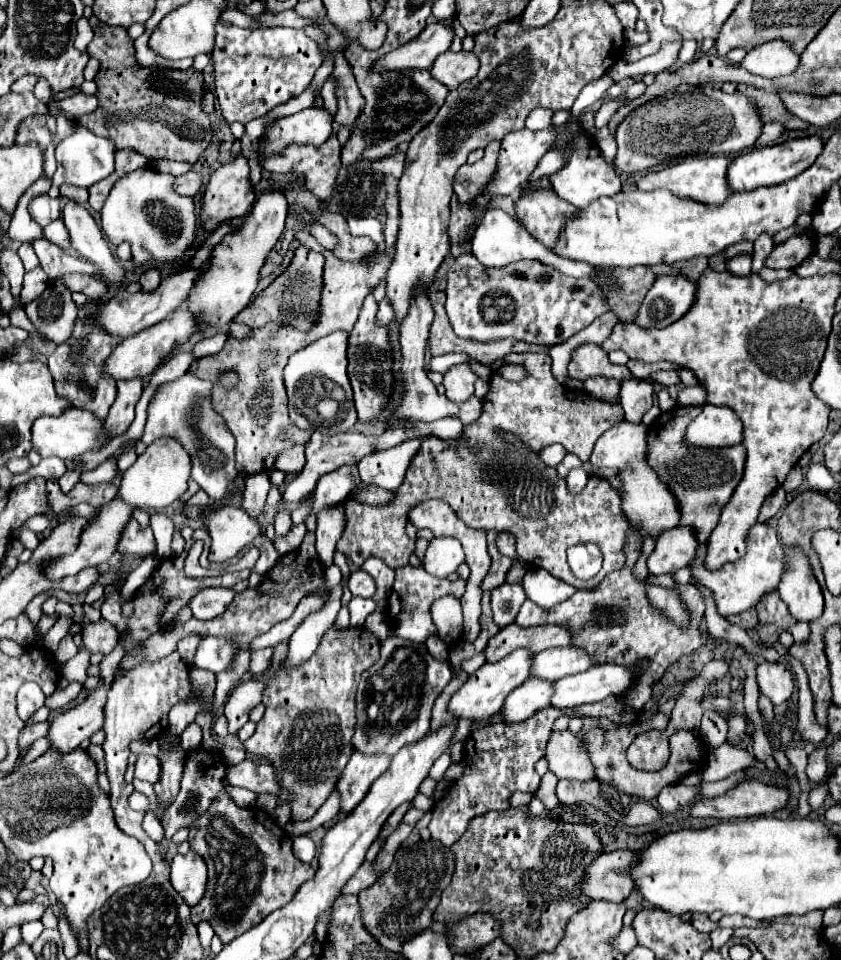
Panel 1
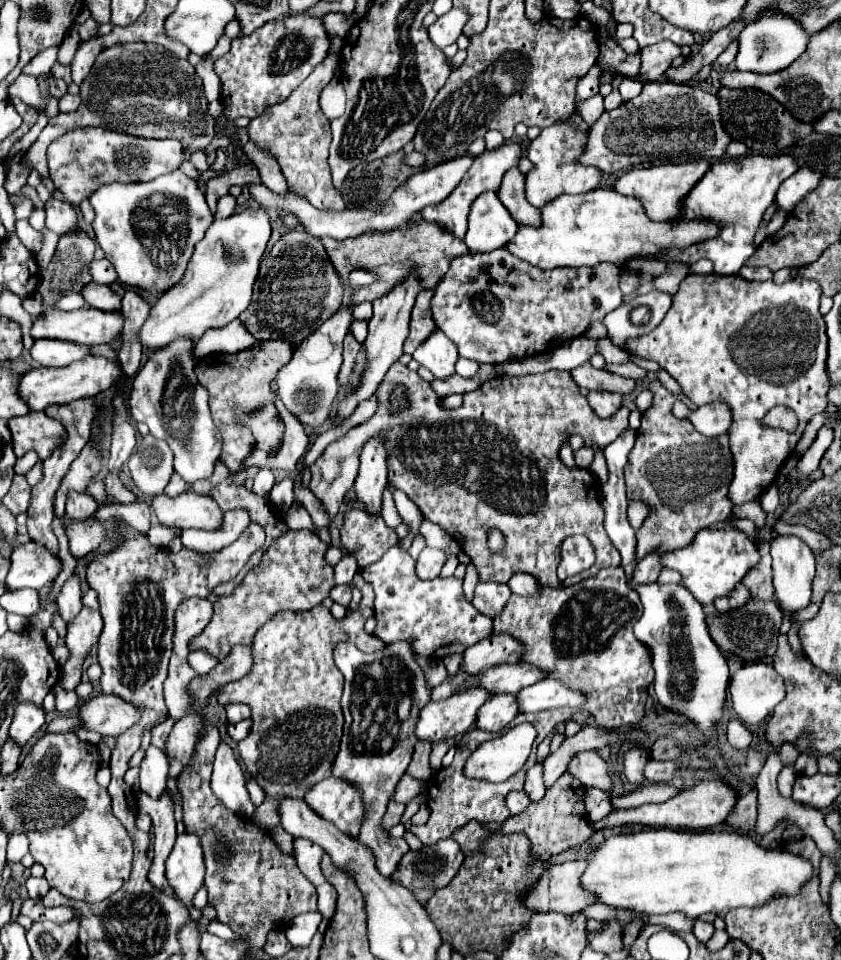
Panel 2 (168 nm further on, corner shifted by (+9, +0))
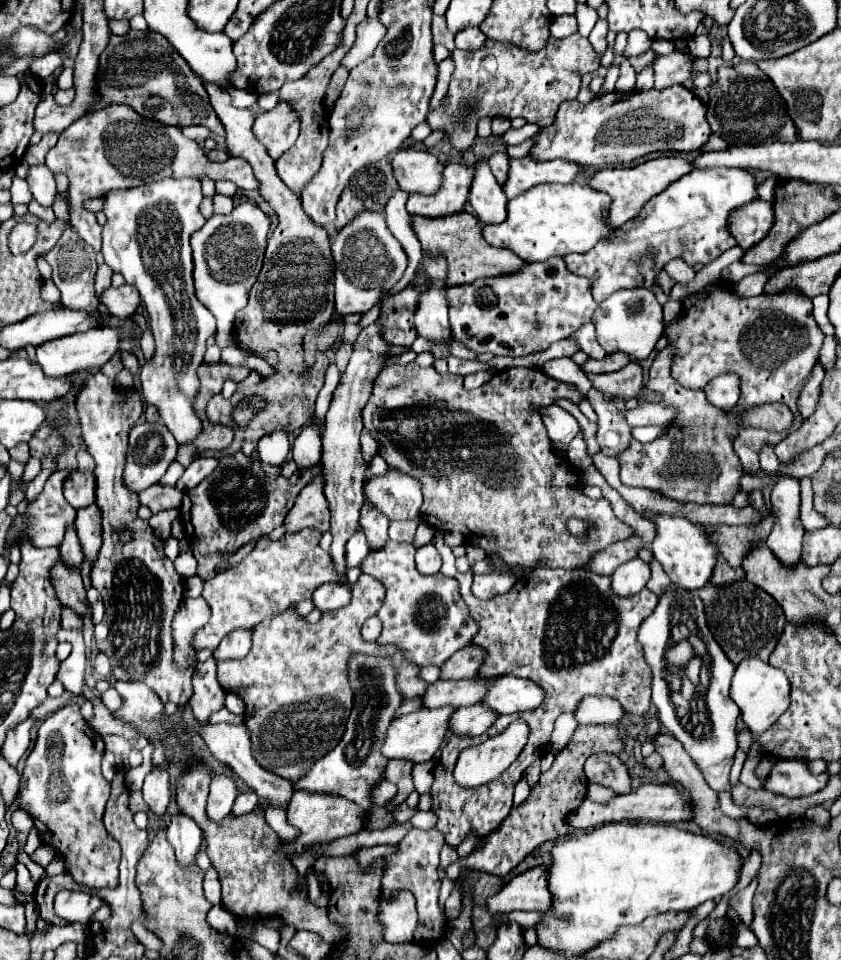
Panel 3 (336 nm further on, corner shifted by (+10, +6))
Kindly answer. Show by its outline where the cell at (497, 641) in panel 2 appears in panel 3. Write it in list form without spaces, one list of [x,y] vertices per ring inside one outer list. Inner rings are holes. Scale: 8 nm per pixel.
[[[465,646],[441,666],[441,680],[475,678],[481,664],[481,650],[477,646]]]

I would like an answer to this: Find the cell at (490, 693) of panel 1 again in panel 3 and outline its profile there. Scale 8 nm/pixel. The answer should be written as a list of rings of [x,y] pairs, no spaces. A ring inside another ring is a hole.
[[[417,710],[413,714],[407,714],[407,716],[393,720],[393,724],[387,730],[385,744],[381,748],[383,758],[407,760],[413,764],[431,760],[435,756],[435,752],[439,750],[443,738],[449,732],[449,714],[453,714],[453,710]]]

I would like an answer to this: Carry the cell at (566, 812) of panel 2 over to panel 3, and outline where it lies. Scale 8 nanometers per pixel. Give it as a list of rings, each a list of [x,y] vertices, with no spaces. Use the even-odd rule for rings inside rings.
[[[595,724],[577,726],[569,744],[557,754],[551,770],[541,772],[541,778],[531,788],[531,794],[527,796],[527,800],[511,810],[511,816],[499,826],[497,832],[487,836],[487,842],[481,850],[473,850],[469,858],[453,862],[447,868],[447,876],[455,880],[461,874],[461,868],[479,870],[479,872],[487,872],[493,876],[507,876],[539,844],[571,834],[573,828],[569,828],[565,818],[569,812],[577,810],[577,806],[587,796],[587,778],[583,774],[585,760],[597,752],[609,752],[609,754],[623,752],[625,748],[623,740],[625,736],[617,726],[595,726]]]

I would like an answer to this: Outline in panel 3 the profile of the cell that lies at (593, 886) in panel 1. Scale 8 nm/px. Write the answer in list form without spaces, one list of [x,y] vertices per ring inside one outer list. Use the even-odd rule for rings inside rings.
[[[531,868],[515,876],[487,900],[487,910],[491,914],[509,914],[521,908],[549,908],[545,868]]]

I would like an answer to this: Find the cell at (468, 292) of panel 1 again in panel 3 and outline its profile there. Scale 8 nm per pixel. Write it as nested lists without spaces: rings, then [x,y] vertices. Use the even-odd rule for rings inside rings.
[[[549,258],[545,262],[525,264],[525,270],[521,274],[509,274],[505,278],[483,278],[471,284],[449,288],[449,322],[453,336],[473,352],[491,352],[495,356],[527,356],[545,350],[549,348],[549,344],[569,338],[579,326],[591,322],[597,306],[599,304],[593,302],[593,296],[589,294],[589,280],[569,272],[563,258]]]

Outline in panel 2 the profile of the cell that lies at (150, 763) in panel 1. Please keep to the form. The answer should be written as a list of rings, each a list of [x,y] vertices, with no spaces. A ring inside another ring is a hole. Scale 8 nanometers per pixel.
[[[150,746],[140,762],[140,790],[150,796],[160,796],[166,788],[168,762],[160,748]]]

